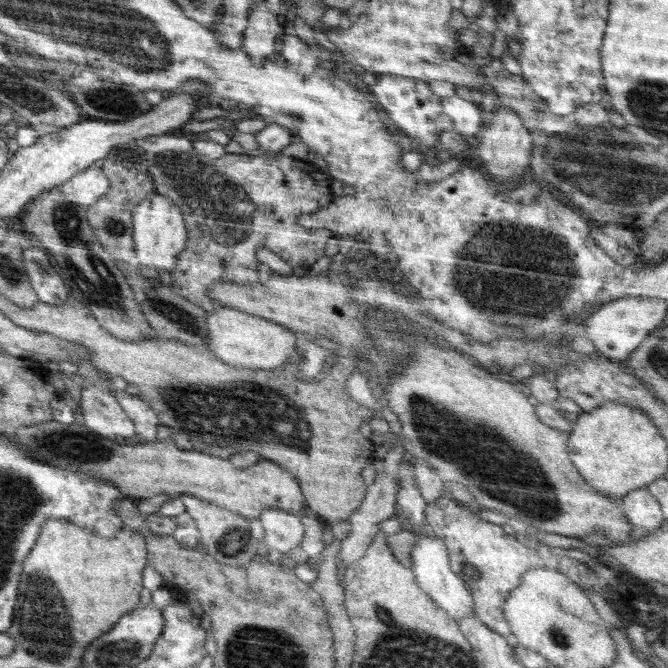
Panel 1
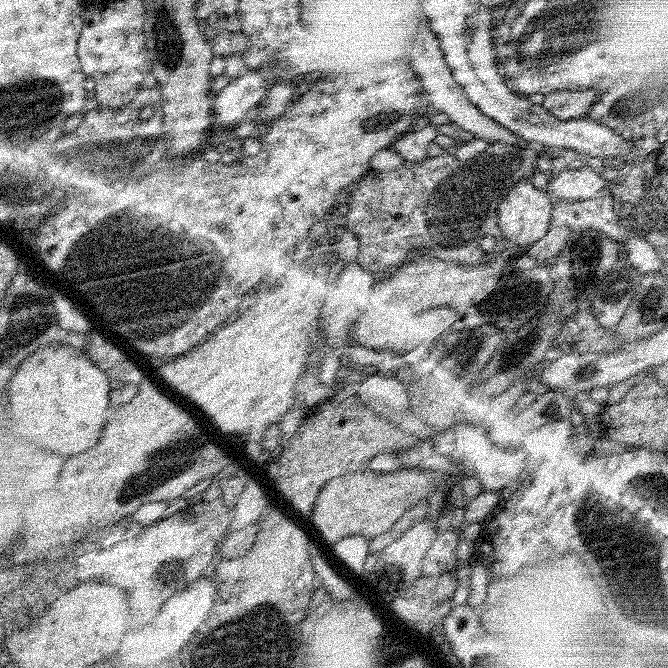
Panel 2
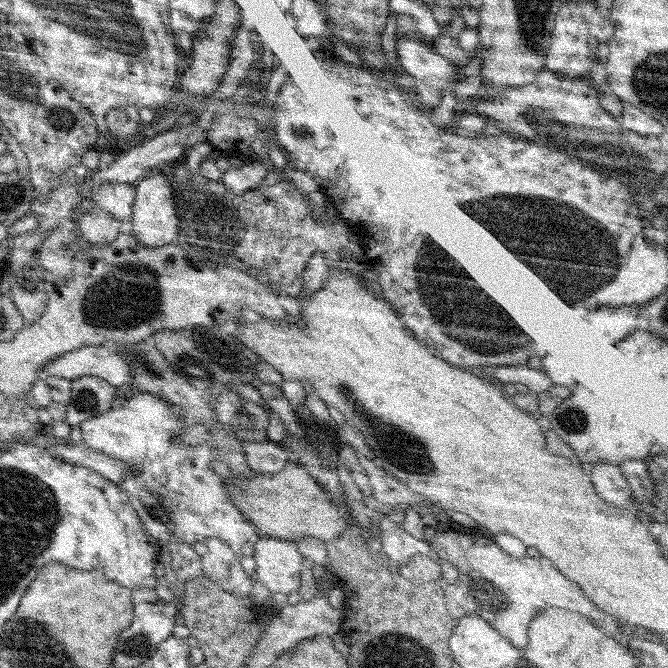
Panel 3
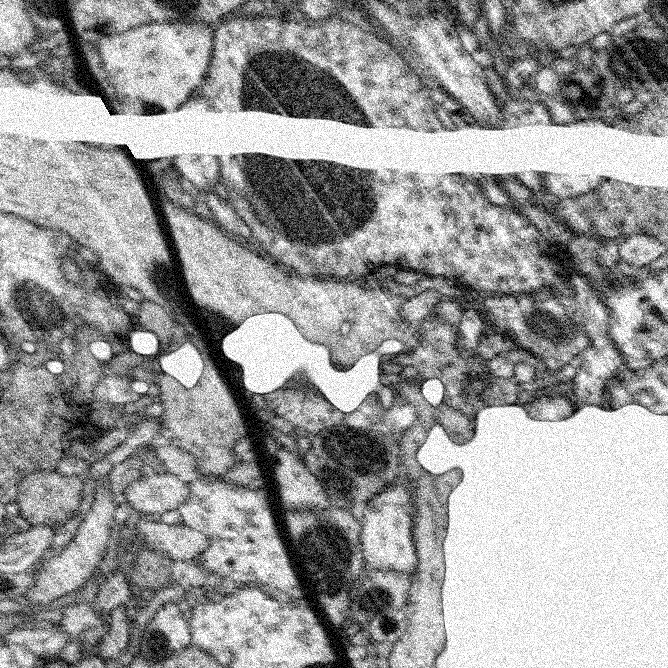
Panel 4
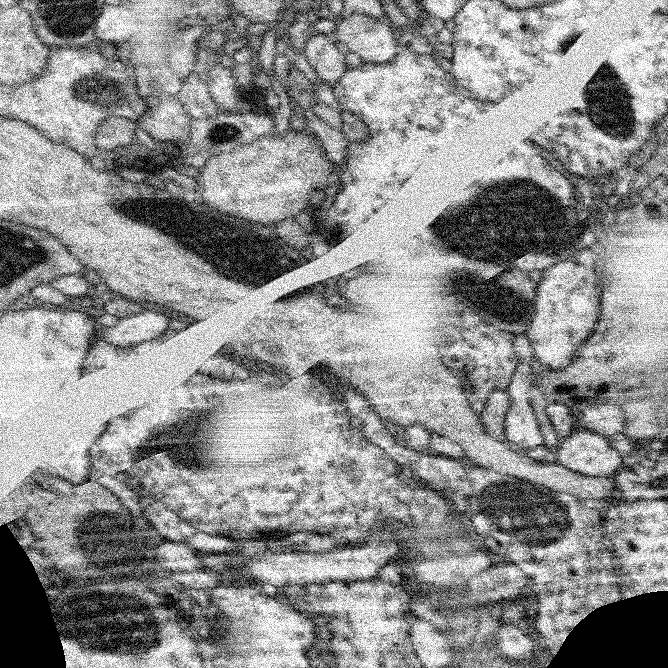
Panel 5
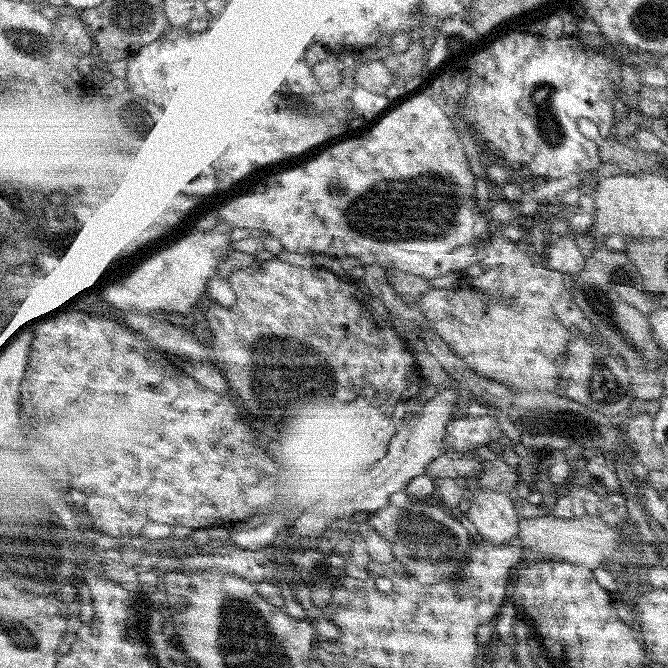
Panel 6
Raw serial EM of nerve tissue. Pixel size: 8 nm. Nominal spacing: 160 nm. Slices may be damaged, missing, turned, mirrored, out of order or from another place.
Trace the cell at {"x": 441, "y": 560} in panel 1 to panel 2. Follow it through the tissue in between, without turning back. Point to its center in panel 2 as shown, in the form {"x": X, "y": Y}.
{"x": 162, "y": 640}

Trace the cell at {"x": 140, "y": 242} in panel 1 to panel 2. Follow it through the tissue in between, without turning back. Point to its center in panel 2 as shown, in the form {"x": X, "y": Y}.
{"x": 524, "y": 215}

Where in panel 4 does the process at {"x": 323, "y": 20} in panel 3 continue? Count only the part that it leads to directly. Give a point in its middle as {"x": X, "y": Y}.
{"x": 639, "y": 249}

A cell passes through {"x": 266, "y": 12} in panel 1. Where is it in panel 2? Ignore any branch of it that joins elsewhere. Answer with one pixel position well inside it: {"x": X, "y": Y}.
{"x": 428, "y": 62}

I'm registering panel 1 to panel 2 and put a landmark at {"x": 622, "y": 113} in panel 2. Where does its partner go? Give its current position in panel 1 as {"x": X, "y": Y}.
{"x": 64, "y": 114}

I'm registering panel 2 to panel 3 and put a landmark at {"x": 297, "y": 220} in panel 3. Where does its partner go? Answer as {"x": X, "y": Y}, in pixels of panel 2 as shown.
{"x": 370, "y": 204}

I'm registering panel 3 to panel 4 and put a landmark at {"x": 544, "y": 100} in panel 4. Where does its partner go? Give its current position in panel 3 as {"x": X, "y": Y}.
{"x": 445, "y": 41}

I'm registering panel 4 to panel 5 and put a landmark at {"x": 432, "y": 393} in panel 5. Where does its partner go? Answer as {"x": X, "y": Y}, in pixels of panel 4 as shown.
{"x": 405, "y": 337}

